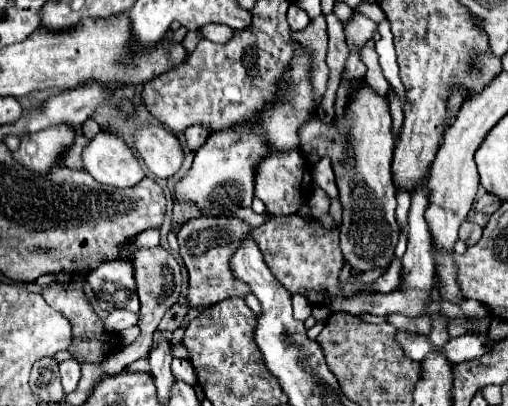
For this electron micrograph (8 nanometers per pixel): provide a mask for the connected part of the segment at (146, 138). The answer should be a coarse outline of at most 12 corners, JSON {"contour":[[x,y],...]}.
{"contour":[[159,125],[133,127],[147,169],[173,177],[183,161],[179,139]]}

